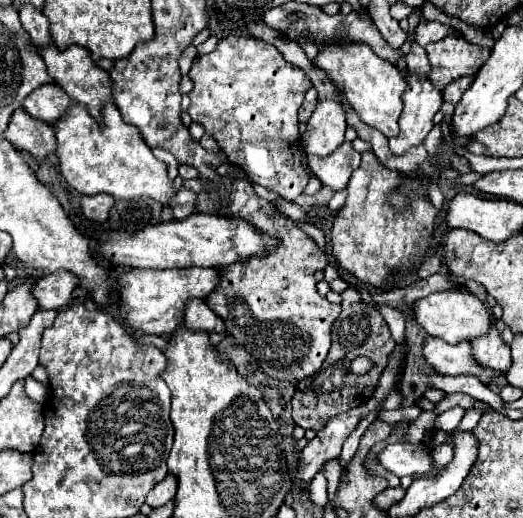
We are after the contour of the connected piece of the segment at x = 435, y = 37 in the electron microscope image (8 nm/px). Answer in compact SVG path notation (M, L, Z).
M421 21L415 31L413 31L413 37L415 37L415 43L425 47L433 41L439 41L443 39L447 33L451 31L449 25L443 25L443 23L437 23L437 21Z

